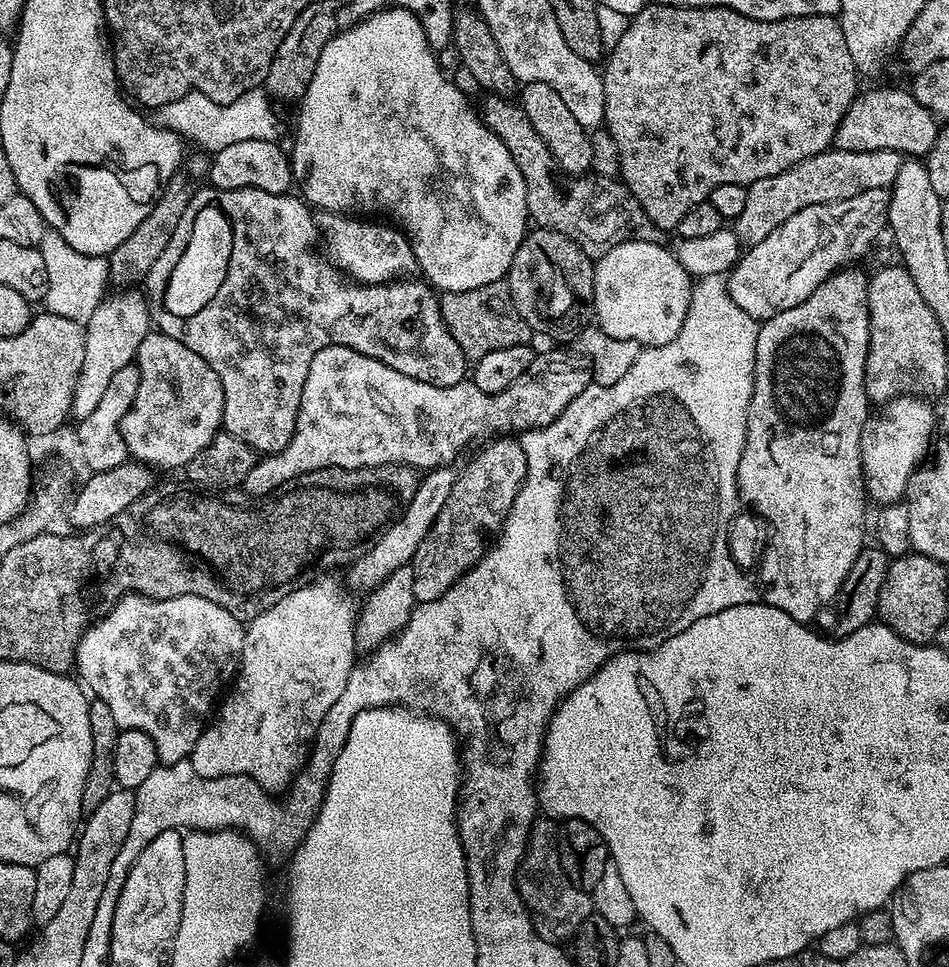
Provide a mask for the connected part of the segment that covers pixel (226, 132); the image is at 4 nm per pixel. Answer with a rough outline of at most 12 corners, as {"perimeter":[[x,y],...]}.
{"perimeter":[[263,87],[229,104],[188,92],[158,109],[163,127],[214,154],[276,140]]}

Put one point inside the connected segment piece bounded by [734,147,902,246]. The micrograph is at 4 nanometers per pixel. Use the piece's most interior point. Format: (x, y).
(837, 174)

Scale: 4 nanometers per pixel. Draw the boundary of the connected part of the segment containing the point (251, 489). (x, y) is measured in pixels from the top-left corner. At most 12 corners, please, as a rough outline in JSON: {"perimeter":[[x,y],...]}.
{"perimeter":[[350,346],[314,354],[290,442],[252,498],[323,468],[443,468],[558,418],[594,380],[533,355],[486,394]]}

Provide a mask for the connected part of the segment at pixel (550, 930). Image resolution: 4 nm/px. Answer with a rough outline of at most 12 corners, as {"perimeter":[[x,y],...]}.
{"perimeter":[[537,819],[516,877],[532,929],[571,941],[593,915],[566,874],[555,820]]}

